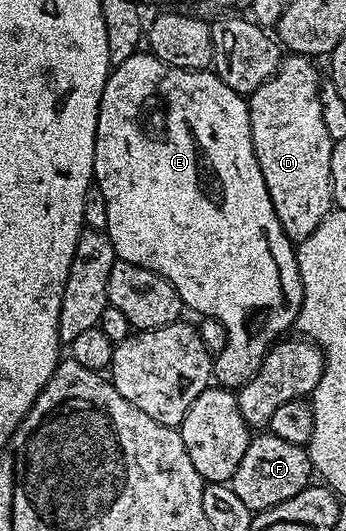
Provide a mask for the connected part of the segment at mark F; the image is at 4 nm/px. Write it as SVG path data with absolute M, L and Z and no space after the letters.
M267 430L262 434L252 435L245 450L245 458L241 458L241 466L237 466L229 483L237 498L241 498L241 502L245 502L252 513L258 514L265 508L272 508L293 498L312 483L311 476L313 477L313 469L306 447L285 442L285 438L277 438Z

